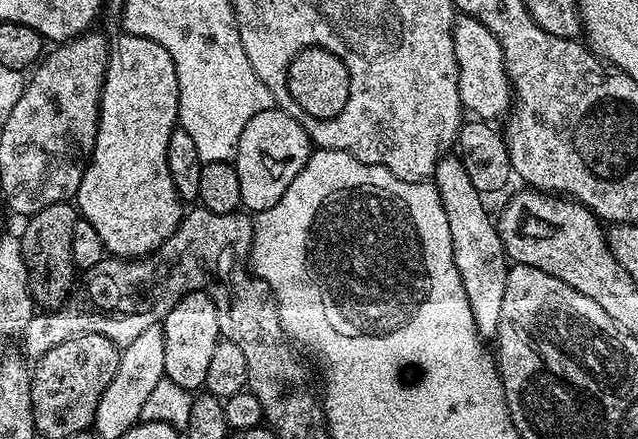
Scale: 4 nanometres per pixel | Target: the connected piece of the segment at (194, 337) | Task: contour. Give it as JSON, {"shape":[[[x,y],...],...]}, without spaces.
{"shape":[[[203,292],[189,293],[165,317],[161,325],[163,331],[163,367],[165,377],[190,391],[197,391],[207,379],[207,367],[215,352],[217,342],[222,340],[219,315],[215,303]]]}

